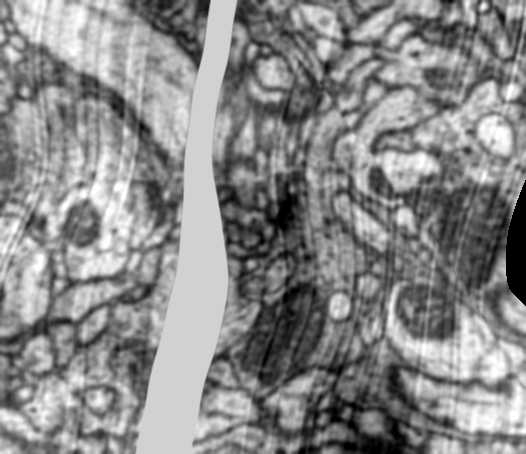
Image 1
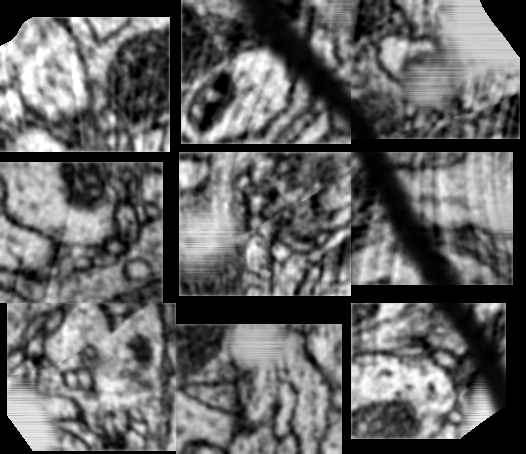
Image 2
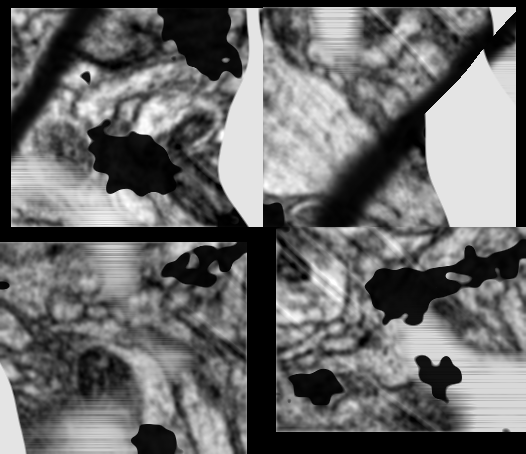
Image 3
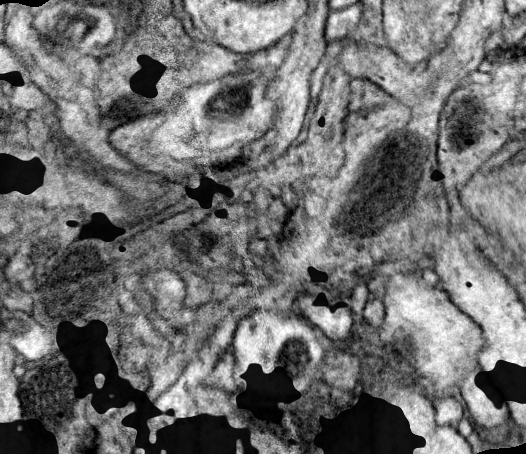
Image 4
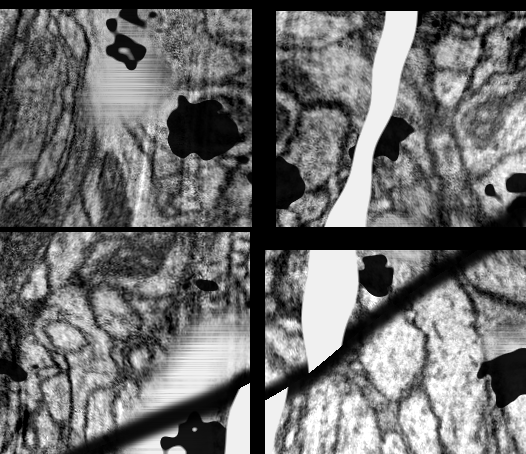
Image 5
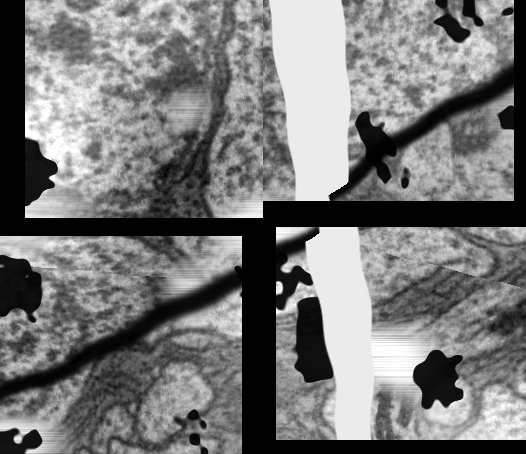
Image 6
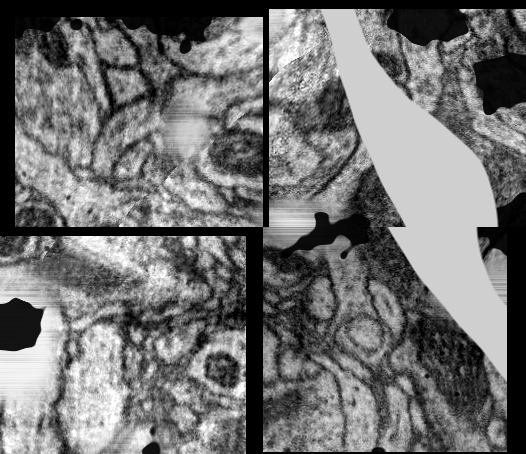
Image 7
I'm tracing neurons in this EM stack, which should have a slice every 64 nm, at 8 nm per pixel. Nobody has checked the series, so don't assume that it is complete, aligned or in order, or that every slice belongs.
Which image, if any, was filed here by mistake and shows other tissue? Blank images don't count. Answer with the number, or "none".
6

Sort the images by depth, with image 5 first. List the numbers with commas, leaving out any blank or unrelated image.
5, 7, 4, 2, 1, 3

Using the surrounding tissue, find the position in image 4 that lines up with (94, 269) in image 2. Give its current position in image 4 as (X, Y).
(417, 256)

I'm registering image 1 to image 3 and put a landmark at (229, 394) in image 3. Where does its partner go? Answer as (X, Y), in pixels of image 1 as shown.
(452, 434)

